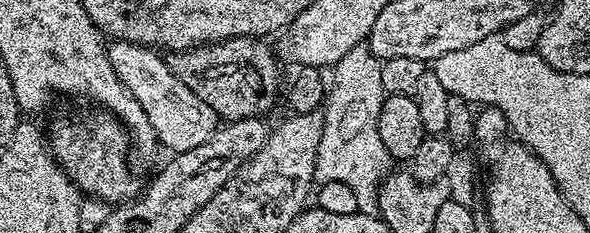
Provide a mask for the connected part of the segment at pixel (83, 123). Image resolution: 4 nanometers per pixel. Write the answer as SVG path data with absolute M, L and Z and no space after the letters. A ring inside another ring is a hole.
M92 110L85 116L60 116L52 124L50 151L64 173L75 182L85 197L96 195L100 200L109 200L115 206L125 200L135 200L142 191L128 169L130 137L127 128L107 110Z

